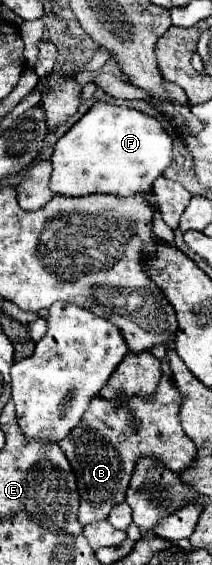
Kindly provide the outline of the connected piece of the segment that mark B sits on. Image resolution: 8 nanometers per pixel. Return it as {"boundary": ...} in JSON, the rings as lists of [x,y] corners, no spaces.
{"boundary":[[[162,375],[160,383],[152,397],[120,397],[112,403],[104,397],[94,397],[90,401],[82,421],[70,431],[70,437],[58,441],[62,451],[66,453],[80,491],[80,515],[78,521],[88,525],[92,521],[102,521],[108,517],[114,503],[122,503],[130,477],[138,459],[152,457],[162,463],[166,469],[182,471],[192,465],[196,457],[194,441],[186,437],[180,427],[178,411],[180,411],[180,395],[172,385],[170,377]]]}

